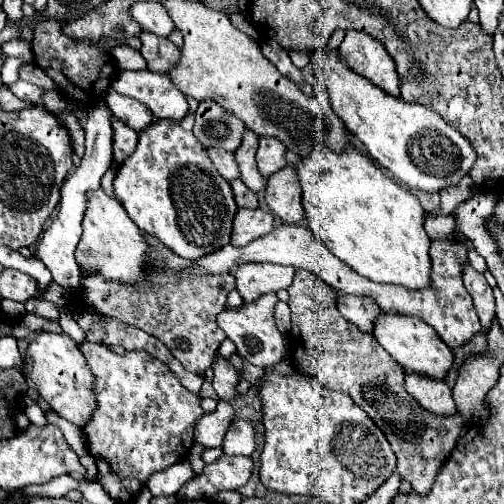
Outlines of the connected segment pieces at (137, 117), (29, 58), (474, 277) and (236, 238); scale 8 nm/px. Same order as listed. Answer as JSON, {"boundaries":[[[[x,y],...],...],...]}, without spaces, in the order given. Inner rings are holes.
{"boundaries":[[[[109,90],[107,96],[105,96],[105,102],[107,106],[111,108],[113,116],[117,116],[119,120],[123,120],[129,128],[133,128],[135,132],[141,132],[145,130],[149,124],[153,124],[153,114],[151,110],[135,100],[135,98],[129,98],[129,96],[121,96],[117,94],[115,90]]],[[[9,40],[1,44],[1,52],[5,56],[19,56],[25,62],[33,62],[33,52],[29,48],[29,44],[25,44],[23,40]]],[[[465,268],[463,282],[465,282],[465,288],[467,288],[467,292],[471,294],[471,298],[475,302],[475,310],[477,310],[479,320],[481,320],[481,326],[483,326],[481,330],[487,336],[489,326],[491,326],[491,320],[493,320],[493,314],[495,314],[493,290],[487,284],[485,276],[481,272],[475,272],[473,268]]],[[[239,208],[237,216],[233,218],[233,232],[231,232],[231,244],[233,246],[245,246],[255,238],[261,238],[269,234],[275,228],[275,216],[271,212],[265,212],[261,208]]]]}

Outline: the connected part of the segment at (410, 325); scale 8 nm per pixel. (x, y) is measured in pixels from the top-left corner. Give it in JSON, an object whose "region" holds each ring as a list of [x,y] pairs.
{"region":[[[381,314],[379,320],[375,322],[373,336],[405,370],[413,370],[413,372],[429,376],[433,380],[443,380],[455,362],[453,350],[437,336],[437,332],[429,324],[425,324],[413,316]]]}

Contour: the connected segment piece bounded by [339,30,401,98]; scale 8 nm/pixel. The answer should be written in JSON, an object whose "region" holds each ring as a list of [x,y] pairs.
{"region":[[[349,30],[339,48],[343,60],[351,70],[365,76],[387,94],[395,98],[401,96],[393,58],[377,38],[371,38],[367,32]]]}

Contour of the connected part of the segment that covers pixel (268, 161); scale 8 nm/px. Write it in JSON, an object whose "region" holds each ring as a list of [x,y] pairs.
{"region":[[[259,138],[259,148],[257,148],[257,166],[261,176],[269,178],[277,170],[287,166],[285,160],[285,144],[273,138]]]}

